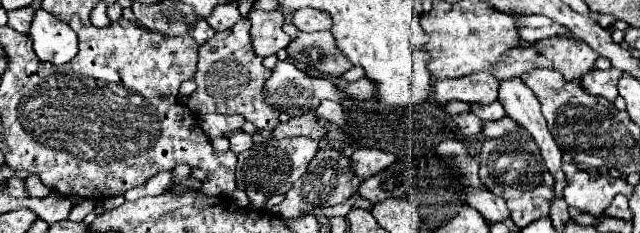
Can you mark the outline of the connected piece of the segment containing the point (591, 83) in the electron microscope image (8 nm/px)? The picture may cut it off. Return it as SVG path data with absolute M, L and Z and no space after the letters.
M607 69L607 71L589 71L581 77L581 87L597 97L605 97L607 101L617 99L617 77L621 77L619 69Z

